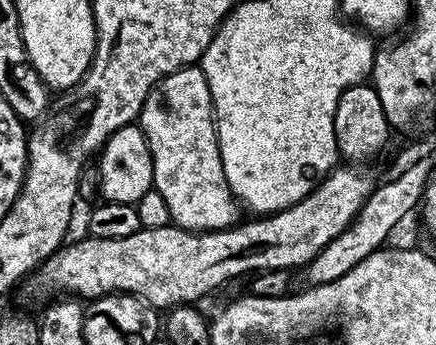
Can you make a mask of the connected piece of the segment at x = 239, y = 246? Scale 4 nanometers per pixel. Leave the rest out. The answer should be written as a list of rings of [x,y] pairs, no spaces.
[[[345,163],[340,167],[334,168],[333,172],[322,177],[319,184],[303,198],[302,201],[297,201],[293,205],[288,205],[285,209],[280,209],[277,213],[270,213],[268,215],[258,216],[257,221],[245,221],[230,225],[227,229],[211,229],[208,231],[194,231],[191,229],[178,229],[176,225],[170,223],[163,227],[155,227],[154,229],[140,229],[135,231],[135,235],[127,235],[123,239],[99,239],[98,237],[90,237],[88,235],[82,236],[82,241],[70,240],[68,243],[56,249],[51,256],[48,257],[41,268],[36,270],[35,278],[37,277],[37,289],[41,293],[57,293],[53,295],[72,295],[77,299],[92,299],[94,297],[106,297],[108,293],[130,293],[132,297],[140,297],[142,301],[152,305],[154,309],[158,311],[168,311],[178,305],[191,305],[200,302],[200,297],[205,297],[208,293],[216,291],[220,285],[228,283],[232,277],[241,277],[244,273],[248,275],[256,274],[258,271],[268,271],[271,269],[283,269],[286,271],[294,271],[293,269],[300,270],[302,267],[308,265],[309,261],[315,259],[317,255],[336,236],[340,235],[352,222],[356,219],[360,209],[363,207],[365,201],[373,191],[375,190],[375,182],[373,183],[373,177],[369,173],[364,173],[364,168],[354,167],[352,164]]]

